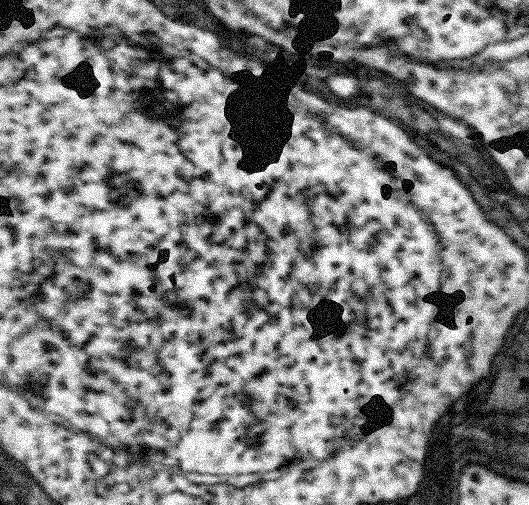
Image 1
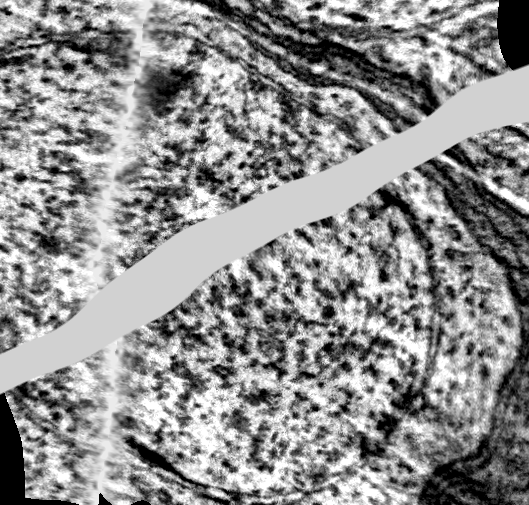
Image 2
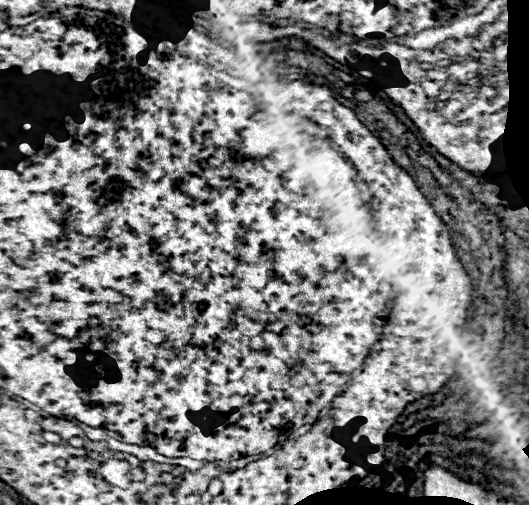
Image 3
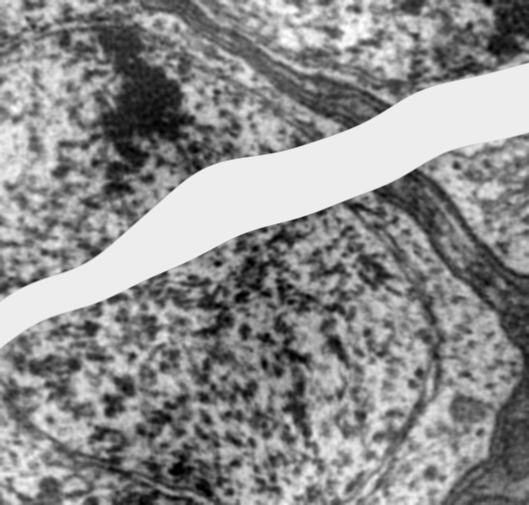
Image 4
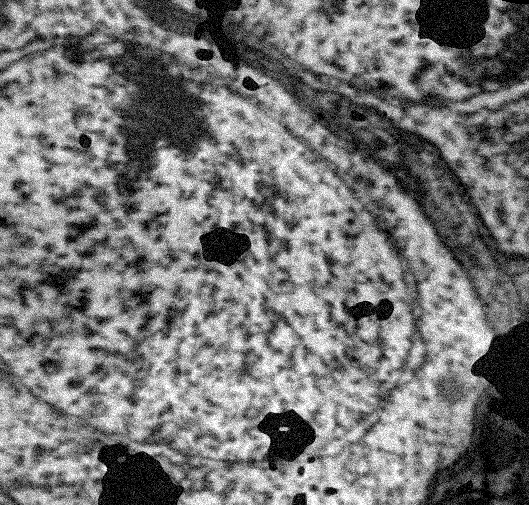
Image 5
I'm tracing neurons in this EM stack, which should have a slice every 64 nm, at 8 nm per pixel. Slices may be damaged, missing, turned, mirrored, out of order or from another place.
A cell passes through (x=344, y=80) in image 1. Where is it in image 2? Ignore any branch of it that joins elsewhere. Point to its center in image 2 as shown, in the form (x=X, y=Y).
(x=318, y=67)

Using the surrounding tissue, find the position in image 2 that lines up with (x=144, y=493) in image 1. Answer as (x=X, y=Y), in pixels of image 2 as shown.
(x=138, y=495)

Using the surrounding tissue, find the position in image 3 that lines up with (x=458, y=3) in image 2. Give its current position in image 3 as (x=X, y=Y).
(x=419, y=14)

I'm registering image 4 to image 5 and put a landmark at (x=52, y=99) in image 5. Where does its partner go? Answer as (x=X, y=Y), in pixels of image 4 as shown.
(x=44, y=96)

